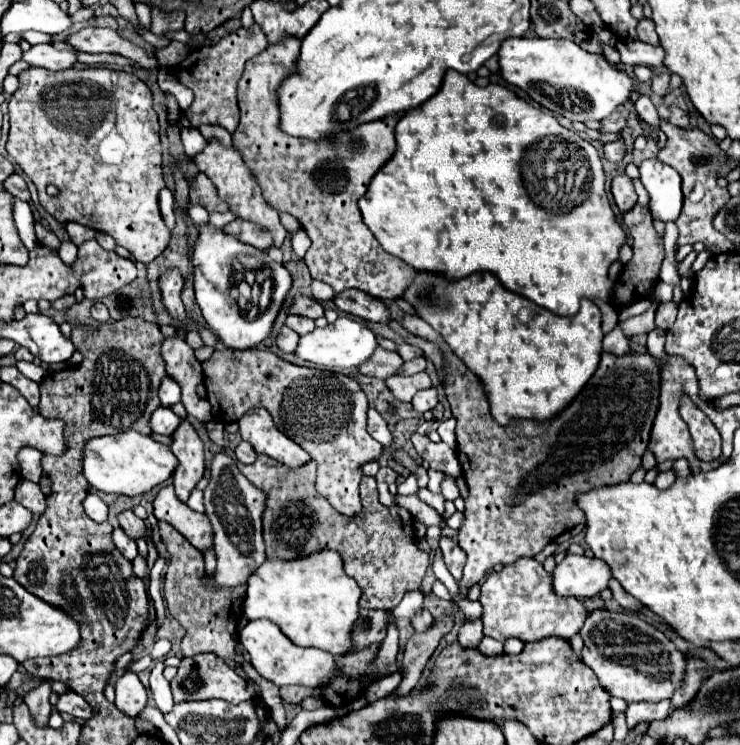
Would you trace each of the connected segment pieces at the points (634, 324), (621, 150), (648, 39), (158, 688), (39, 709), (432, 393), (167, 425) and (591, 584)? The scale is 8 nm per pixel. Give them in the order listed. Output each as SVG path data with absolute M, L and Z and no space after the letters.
M652 301L652 307L650 307L646 313L642 313L642 315L638 315L638 317L632 317L630 323L628 323L628 321L618 323L618 325L622 327L624 335L626 335L626 337L632 337L632 335L640 335L640 333L650 333L650 331L654 331L654 329L656 329L656 325L654 325L654 315L656 315L658 305L660 305L658 301Z
M620 135L614 143L606 143L606 145L604 145L604 157L606 157L608 161L612 161L612 163L622 161L624 153L626 153L626 145L624 145L622 135Z
M642 19L640 23L638 23L638 39L640 41L644 41L644 43L648 43L648 45L658 45L658 35L656 35L656 31L654 31L654 21L652 19Z
M161 660L157 661L156 665L152 667L152 671L150 671L150 689L152 689L152 695L154 695L156 707L166 715L174 707L174 701L172 701L170 683L162 675L162 669L164 668L164 662Z
M44 681L40 687L36 687L34 691L30 691L24 697L24 703L30 705L32 715L34 715L34 723L38 727L48 725L50 711L52 711L52 705L50 705L48 697L50 697L50 681Z
M434 387L420 391L420 393L412 399L412 407L414 407L414 411L418 411L418 413L432 411L436 405L438 405L438 395L436 395L436 389L434 389Z
M158 407L156 413L152 415L152 431L162 433L162 435L172 435L180 425L180 417L174 415L172 409Z
M568 553L552 571L552 589L558 597L594 597L608 587L610 577L604 561Z

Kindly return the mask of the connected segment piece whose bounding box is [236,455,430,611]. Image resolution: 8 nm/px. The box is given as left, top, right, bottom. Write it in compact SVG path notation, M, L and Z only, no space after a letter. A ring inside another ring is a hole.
M258 455L252 465L244 465L240 461L236 461L236 465L240 473L268 497L262 515L262 535L268 559L292 561L324 549L340 553L344 571L362 587L362 609L392 611L406 591L420 589L420 581L430 565L430 555L416 547L410 513L402 507L384 507L378 501L374 477L362 477L360 481L362 511L356 517L344 517L316 491L316 463L288 469L270 457ZM290 507L300 511L286 511Z

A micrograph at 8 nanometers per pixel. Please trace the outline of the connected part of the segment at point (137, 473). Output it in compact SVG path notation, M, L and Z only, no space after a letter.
M122 431L116 435L96 437L86 443L84 449L84 475L88 483L104 493L138 497L150 493L156 485L166 483L178 467L178 459L170 447L154 441L148 435L136 431Z

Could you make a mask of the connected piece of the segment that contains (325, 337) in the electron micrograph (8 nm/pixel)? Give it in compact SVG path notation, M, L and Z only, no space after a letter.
M338 317L334 323L330 323L322 329L316 327L312 333L302 335L294 355L298 355L304 361L310 361L314 365L326 367L326 369L350 369L350 367L362 365L376 347L378 347L378 343L376 343L376 335L372 329L364 327L362 323L358 323L350 317Z

